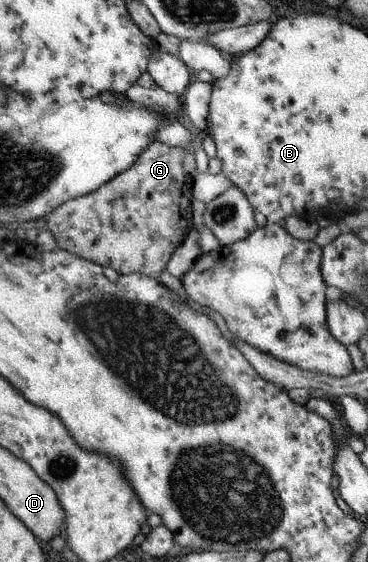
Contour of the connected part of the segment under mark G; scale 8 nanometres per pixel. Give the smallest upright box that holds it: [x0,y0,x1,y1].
[45,141,192,280]

